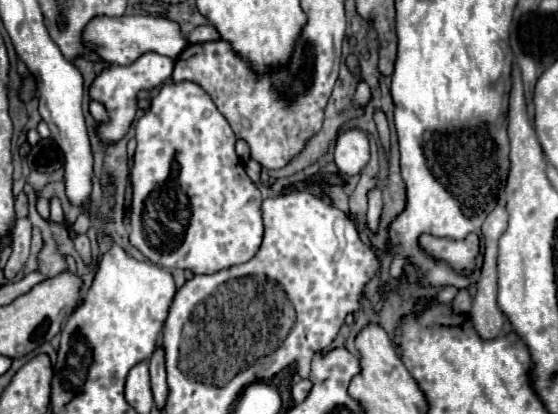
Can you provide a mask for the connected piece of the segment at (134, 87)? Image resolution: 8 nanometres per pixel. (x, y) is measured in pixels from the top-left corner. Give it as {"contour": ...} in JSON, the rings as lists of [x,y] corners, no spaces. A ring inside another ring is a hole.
{"contour":[[[146,52],[142,54],[138,60],[134,60],[134,64],[128,64],[128,66],[120,66],[120,64],[110,64],[108,68],[104,68],[92,82],[90,86],[90,98],[104,104],[106,108],[106,114],[108,114],[108,122],[98,122],[96,124],[96,136],[102,144],[118,144],[130,124],[134,122],[134,116],[136,116],[136,96],[140,90],[146,90],[146,88],[156,88],[158,84],[164,84],[170,74],[174,70],[174,60],[170,60],[168,56],[162,56],[162,54],[156,54],[156,52]]]}

